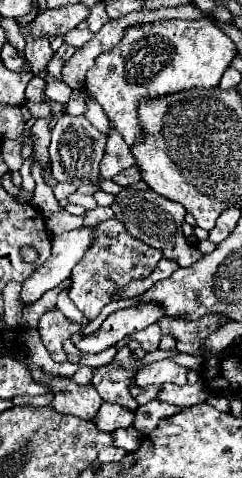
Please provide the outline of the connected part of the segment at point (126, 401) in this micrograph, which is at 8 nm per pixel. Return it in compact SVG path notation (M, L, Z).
M123 345L119 347L109 367L103 365L93 371L91 385L97 389L103 401L119 403L121 407L135 413L137 401L131 397L129 389L135 383L135 371L139 369L139 365L141 361L133 357L133 351L127 345Z

